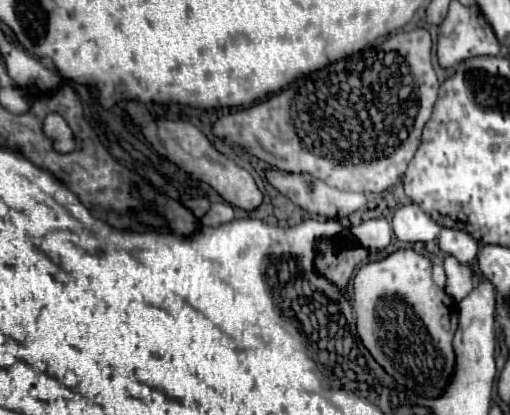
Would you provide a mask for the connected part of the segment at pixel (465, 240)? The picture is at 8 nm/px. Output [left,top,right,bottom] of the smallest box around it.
[440,229,478,265]

